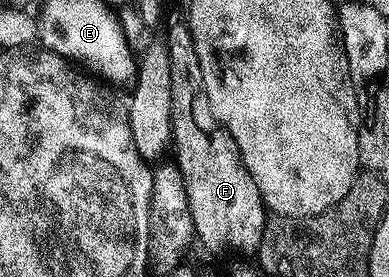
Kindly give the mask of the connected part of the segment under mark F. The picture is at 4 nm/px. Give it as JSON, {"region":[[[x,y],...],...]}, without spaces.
{"region":[[[180,22],[180,24],[172,24],[168,28],[168,36],[166,36],[166,43],[169,48],[170,62],[172,69],[170,70],[170,90],[172,91],[172,136],[171,143],[174,145],[174,152],[176,148],[176,156],[174,162],[180,167],[180,173],[184,179],[186,186],[186,198],[190,206],[190,214],[192,215],[192,226],[195,235],[208,248],[225,248],[228,252],[252,252],[255,253],[262,242],[262,234],[264,233],[264,223],[267,222],[269,213],[264,207],[264,199],[258,190],[258,186],[254,182],[254,178],[250,178],[250,174],[246,170],[246,166],[240,157],[238,146],[234,142],[234,138],[230,138],[230,134],[225,128],[220,125],[218,118],[214,118],[214,110],[210,110],[210,98],[206,98],[206,82],[202,82],[202,62],[198,62],[198,50],[194,46],[194,38],[192,32],[189,30],[187,23]]]}

